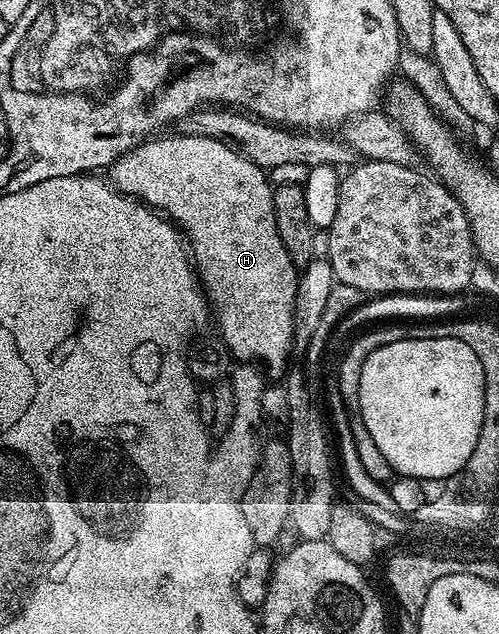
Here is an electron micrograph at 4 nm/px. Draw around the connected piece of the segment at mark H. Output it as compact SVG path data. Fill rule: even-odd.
M184 133L184 138L159 138L163 136L155 136L152 137L150 140L143 140L140 141L139 145L135 147L134 150L131 151L129 154L123 154L122 156L117 159L117 161L111 163L109 167L109 181L112 186L115 187L116 190L119 190L123 194L127 194L130 198L138 198L140 202L143 202L146 206L151 207L152 210L159 211L160 214L163 215L164 218L172 221L175 223L176 227L181 231L186 245L189 247L190 253L193 255L193 266L194 269L197 271L197 278L198 281L201 283L201 290L202 293L205 295L208 303L213 307L214 313L215 310L219 313L219 328L223 335L221 335L222 341L224 345L227 347L228 350L231 351L232 357L237 359L241 362L262 362L262 365L268 370L268 368L275 374L281 372L284 373L286 371L286 364L289 358L289 354L291 350L293 351L294 345L294 300L295 300L295 288L296 288L296 279L297 279L297 269L294 263L291 262L289 252L286 250L285 245L281 242L281 238L278 236L277 232L277 221L274 219L274 196L272 194L273 191L273 182L272 179L269 177L268 171L263 169L259 166L258 162L251 162L250 159L246 157L242 152L238 149L232 148L226 141L220 141L215 137L207 137L205 135L193 135L190 133Z

